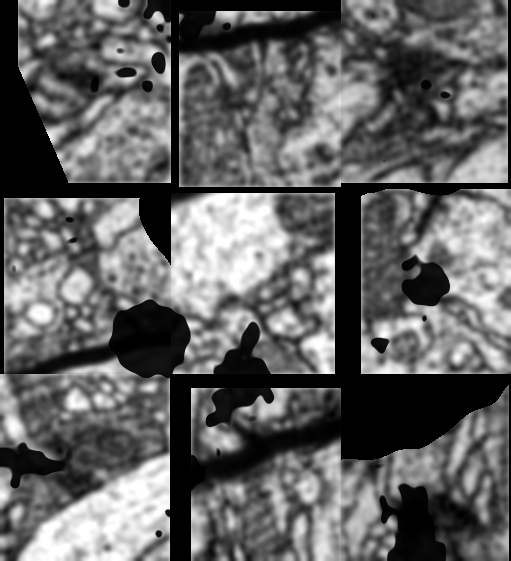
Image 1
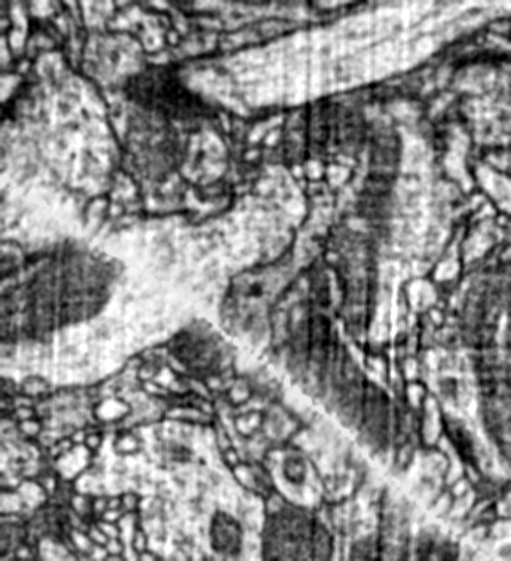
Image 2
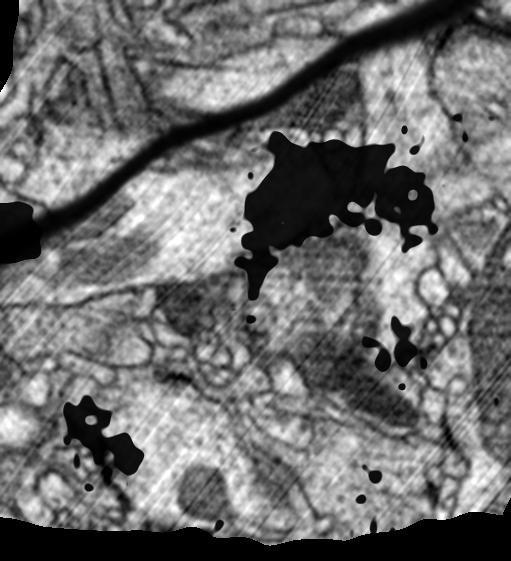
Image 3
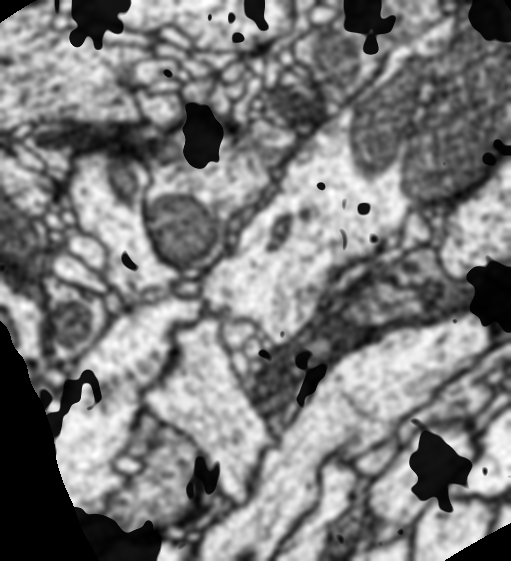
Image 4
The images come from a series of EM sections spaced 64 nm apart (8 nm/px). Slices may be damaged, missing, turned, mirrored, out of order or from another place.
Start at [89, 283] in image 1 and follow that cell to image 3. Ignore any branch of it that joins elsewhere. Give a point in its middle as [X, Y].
[36, 391]

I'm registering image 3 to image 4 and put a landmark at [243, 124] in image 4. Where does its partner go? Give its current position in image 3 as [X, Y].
[234, 326]

